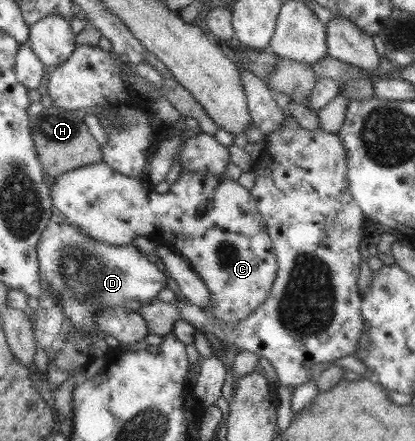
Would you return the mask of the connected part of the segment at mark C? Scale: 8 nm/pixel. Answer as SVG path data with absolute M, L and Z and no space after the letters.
M103 160L97 164L91 164L83 166L68 172L65 172L59 177L55 178L55 182L50 186L50 195L53 201L54 211L62 214L67 222L76 226L82 233L89 235L96 241L104 242L111 246L123 246L129 244L136 236L144 236L151 238L159 245L167 245L175 249L182 257L185 257L188 263L192 266L192 269L200 276L202 282L209 289L210 292L210 305L206 309L206 312L210 314L216 320L224 322L224 324L238 324L239 321L245 320L254 310L270 296L270 290L276 279L276 272L278 269L276 252L273 248L272 240L268 235L263 218L257 210L254 198L251 196L249 189L241 186L237 181L228 180L223 176L203 176L203 174L197 174L197 172L181 172L181 176L177 178L177 181L170 185L169 190L160 194L156 191L152 192L150 189L144 187L140 177L128 177L117 173L115 170L105 163Z

